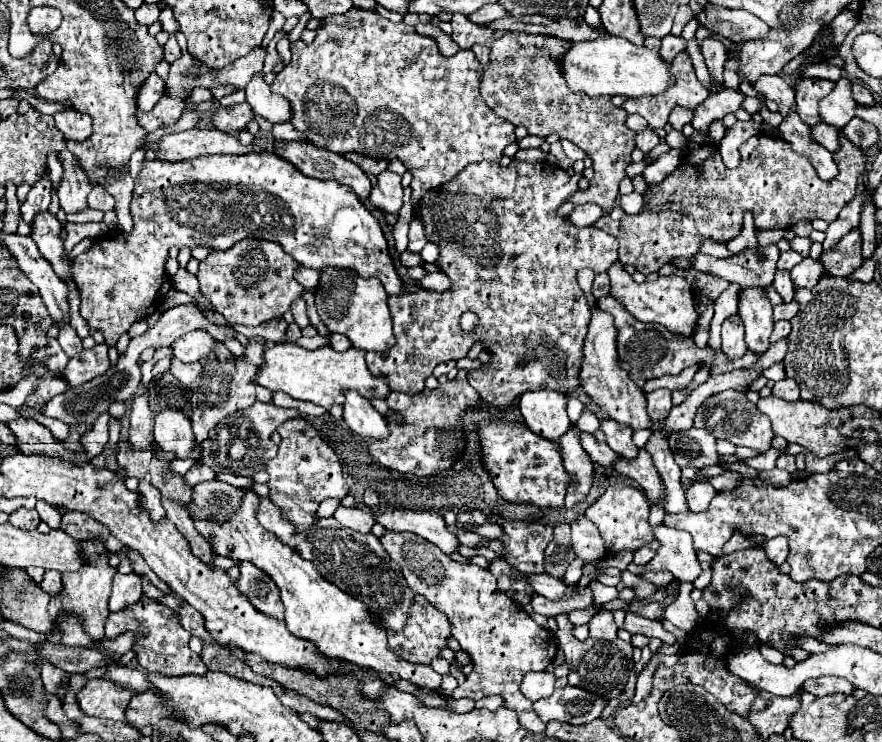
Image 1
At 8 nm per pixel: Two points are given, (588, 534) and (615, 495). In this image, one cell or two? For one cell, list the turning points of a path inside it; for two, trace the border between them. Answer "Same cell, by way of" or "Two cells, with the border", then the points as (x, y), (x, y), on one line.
Two cells, with the border (585, 516), (598, 528), (602, 539), (605, 541), (608, 553)

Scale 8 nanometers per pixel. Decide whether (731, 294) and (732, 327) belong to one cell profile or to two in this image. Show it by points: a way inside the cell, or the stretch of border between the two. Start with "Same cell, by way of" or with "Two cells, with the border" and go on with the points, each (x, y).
Two cells, with the border (720, 346), (722, 323), (726, 319), (728, 319), (728, 317), (737, 314)

